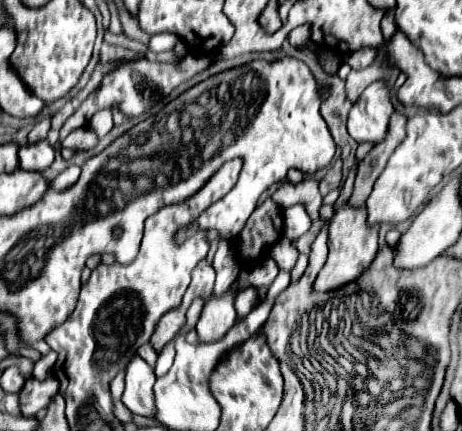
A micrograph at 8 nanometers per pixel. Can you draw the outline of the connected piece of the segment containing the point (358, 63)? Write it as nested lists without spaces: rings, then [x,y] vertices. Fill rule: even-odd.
[[[367,47],[367,49],[363,49],[363,51],[353,51],[351,55],[347,55],[345,61],[347,61],[353,69],[365,69],[365,67],[369,67],[369,65],[375,61],[375,57],[377,57],[377,49]]]

